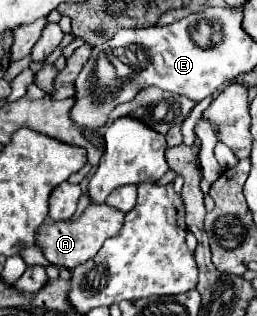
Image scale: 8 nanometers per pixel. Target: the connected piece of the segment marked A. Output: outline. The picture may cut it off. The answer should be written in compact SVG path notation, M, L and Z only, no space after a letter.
M91 204L87 210L77 216L71 222L57 222L57 224L43 224L37 232L37 244L43 246L45 258L55 264L55 266L65 266L65 268L75 268L95 256L95 252L101 250L103 242L111 236L117 236L119 230L123 228L125 222L125 212L109 206L109 204Z

